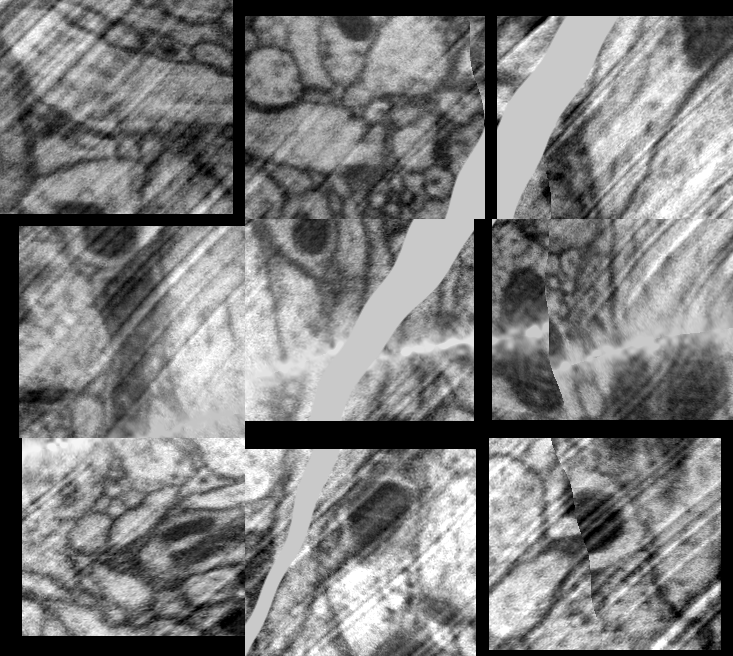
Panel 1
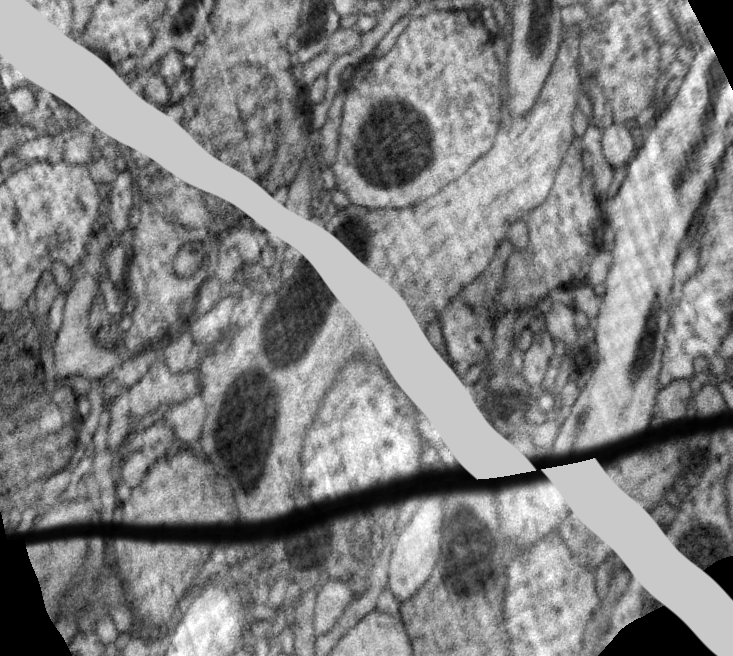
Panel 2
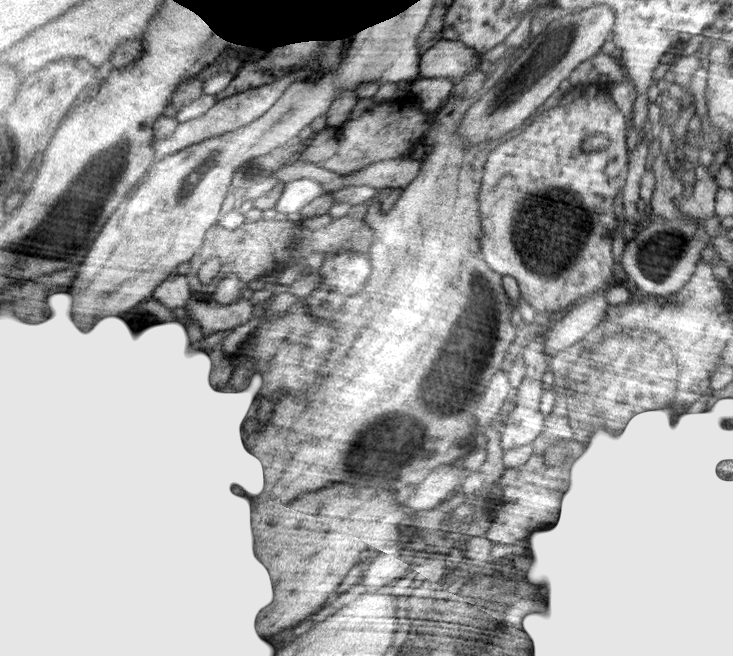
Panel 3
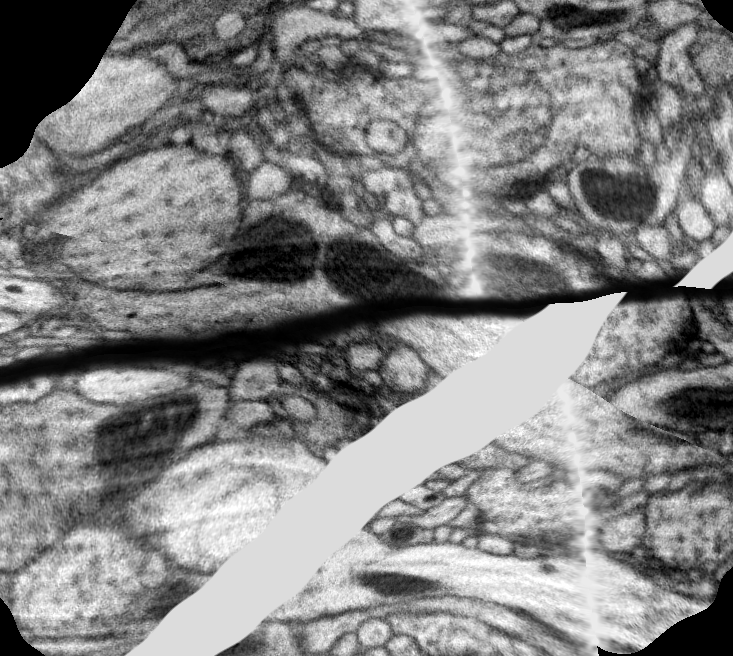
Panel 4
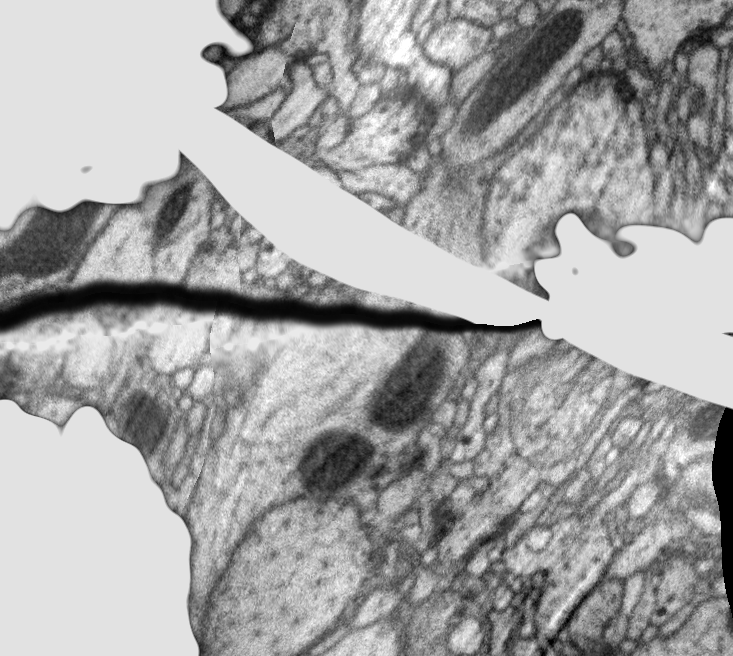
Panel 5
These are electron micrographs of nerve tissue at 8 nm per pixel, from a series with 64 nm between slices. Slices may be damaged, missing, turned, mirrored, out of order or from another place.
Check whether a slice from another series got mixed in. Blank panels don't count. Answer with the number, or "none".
1

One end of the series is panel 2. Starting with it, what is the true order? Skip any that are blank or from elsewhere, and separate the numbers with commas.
2, 4, 3, 5

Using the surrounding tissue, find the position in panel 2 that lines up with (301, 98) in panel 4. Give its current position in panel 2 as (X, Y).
(137, 351)

